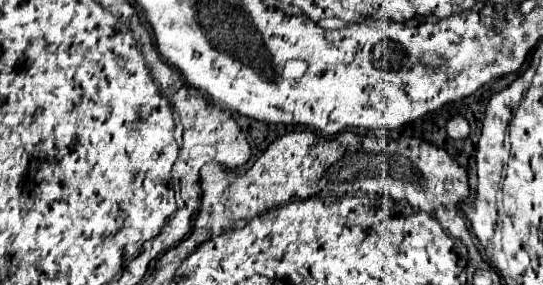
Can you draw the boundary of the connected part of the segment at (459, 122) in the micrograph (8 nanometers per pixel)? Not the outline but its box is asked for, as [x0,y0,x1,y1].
[446,117,470,139]

